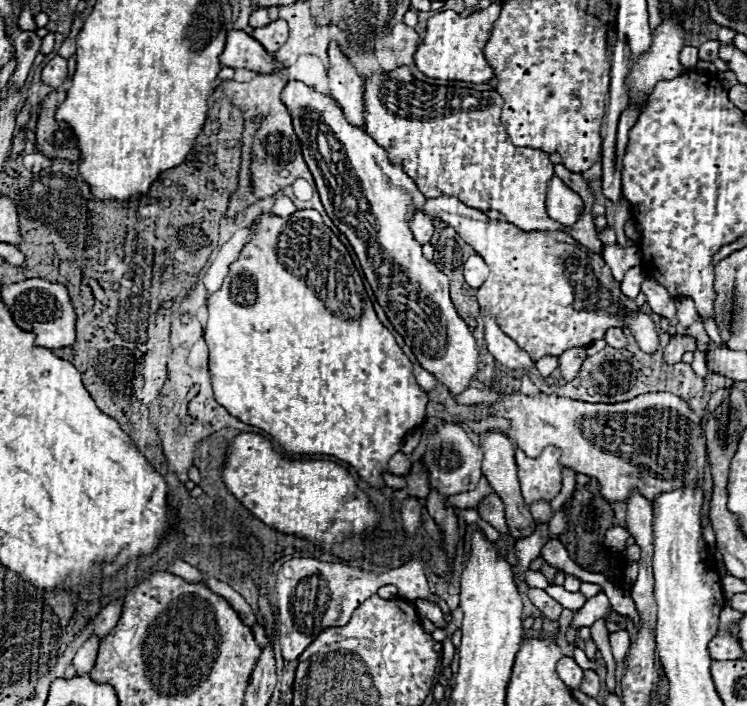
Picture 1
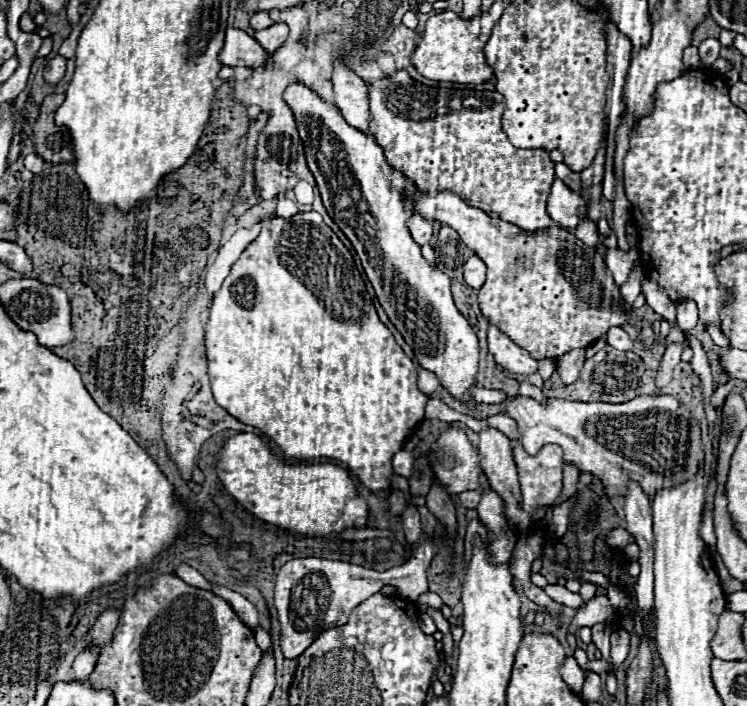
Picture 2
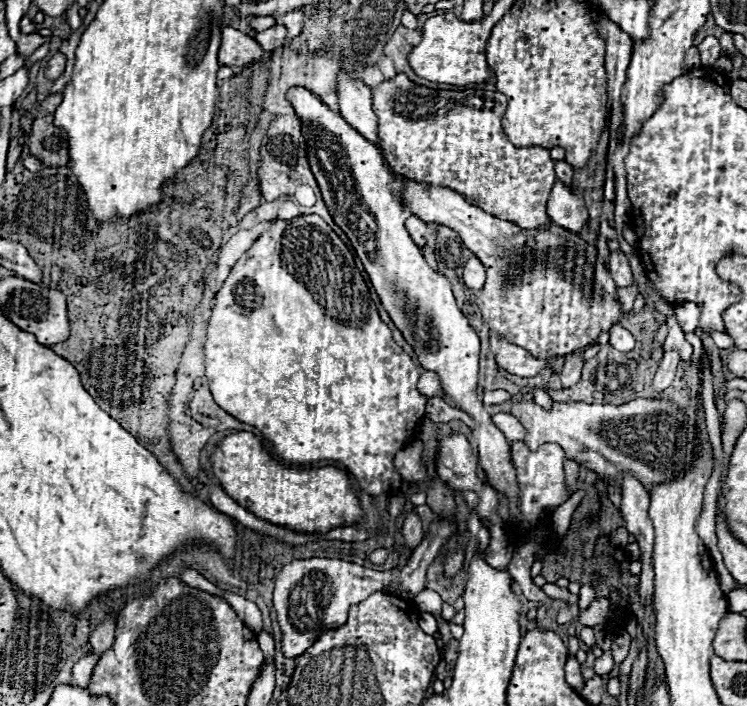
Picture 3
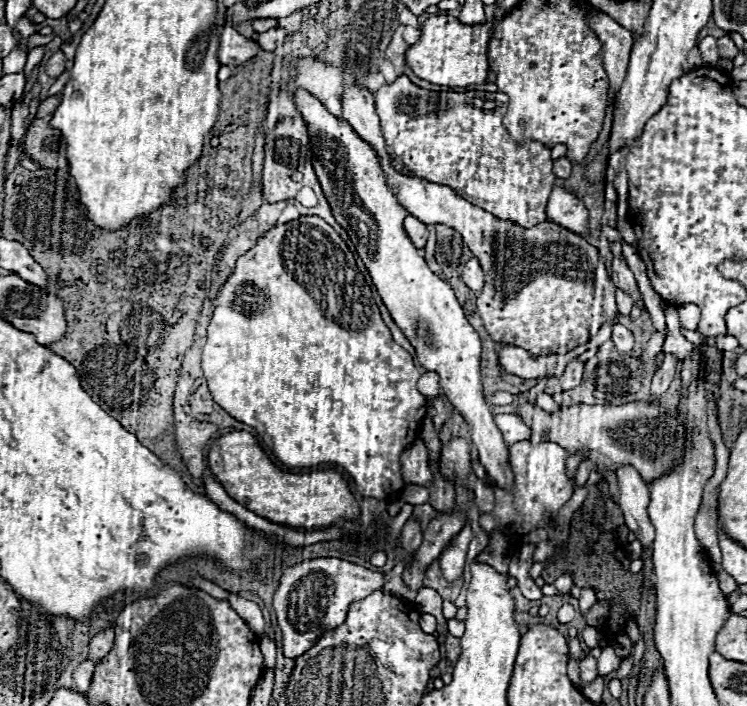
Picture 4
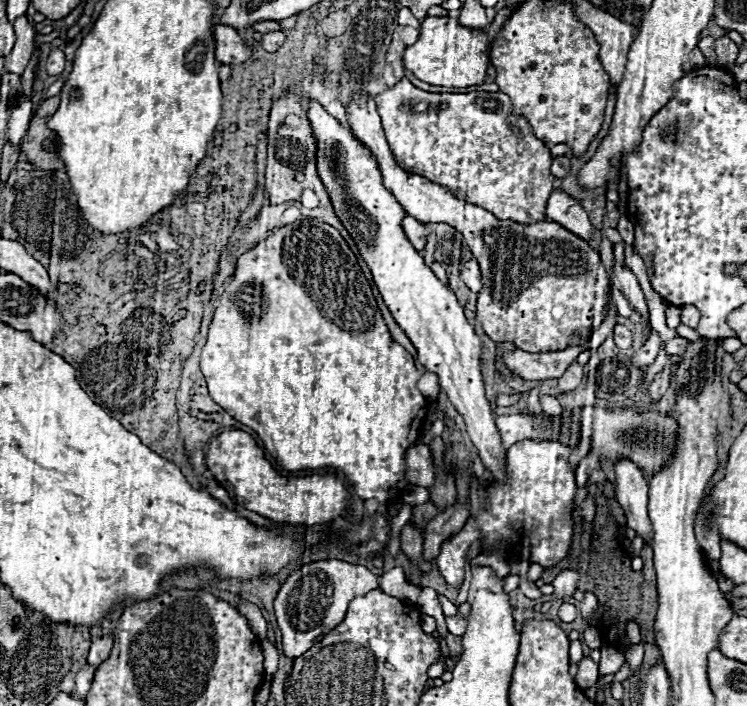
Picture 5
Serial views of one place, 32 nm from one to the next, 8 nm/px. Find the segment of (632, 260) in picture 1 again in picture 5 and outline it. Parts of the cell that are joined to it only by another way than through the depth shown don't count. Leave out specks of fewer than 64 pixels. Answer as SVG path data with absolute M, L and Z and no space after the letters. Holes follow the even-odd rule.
M618 262L614 264L614 272L610 274L610 280L612 280L612 286L616 290L620 290L628 300L630 300L630 306L634 310L640 312L640 316L648 318L648 306L646 306L646 298L644 298L644 292L640 290L640 284L636 280L636 276L628 270L628 268L622 268Z

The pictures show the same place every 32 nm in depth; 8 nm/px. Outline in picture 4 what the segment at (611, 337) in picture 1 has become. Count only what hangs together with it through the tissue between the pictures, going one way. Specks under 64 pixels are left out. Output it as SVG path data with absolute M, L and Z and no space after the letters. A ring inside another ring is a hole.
M614 324L614 326L612 326L612 342L614 342L614 346L616 346L620 352L628 352L628 350L632 350L632 346L634 346L634 336L632 336L632 332L630 332L626 326Z

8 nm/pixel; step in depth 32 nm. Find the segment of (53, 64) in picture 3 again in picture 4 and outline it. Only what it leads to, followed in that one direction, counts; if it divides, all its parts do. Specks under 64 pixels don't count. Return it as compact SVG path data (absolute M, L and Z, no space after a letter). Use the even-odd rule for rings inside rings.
M58 50L58 52L54 52L52 56L50 56L50 60L48 60L48 64L46 64L46 74L48 76L60 76L62 72L64 72L64 62L66 62L66 58L64 58L64 54Z

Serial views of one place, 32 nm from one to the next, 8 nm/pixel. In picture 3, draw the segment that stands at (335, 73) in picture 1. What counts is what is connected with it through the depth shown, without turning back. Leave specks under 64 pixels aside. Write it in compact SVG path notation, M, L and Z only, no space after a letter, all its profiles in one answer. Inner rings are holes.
M340 72L338 76L338 104L344 120L356 128L366 140L376 144L382 152L378 138L378 118L372 110L372 92L362 82Z

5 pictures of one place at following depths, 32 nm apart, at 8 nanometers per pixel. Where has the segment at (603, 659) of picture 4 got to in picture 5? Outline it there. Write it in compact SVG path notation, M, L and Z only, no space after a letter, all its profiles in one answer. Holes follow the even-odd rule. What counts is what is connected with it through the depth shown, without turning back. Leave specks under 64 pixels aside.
M602 648L602 658L600 658L600 666L602 666L602 674L616 674L624 664L624 656L620 652L616 652L614 648Z

